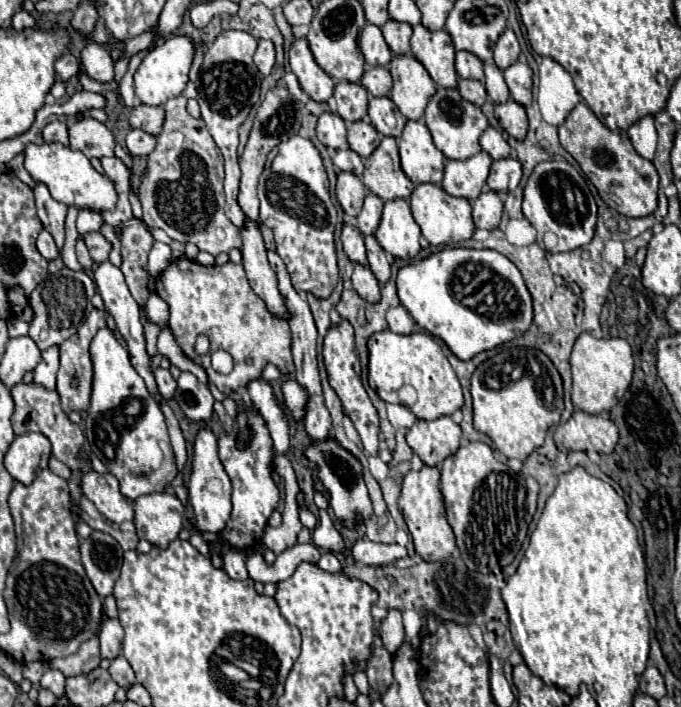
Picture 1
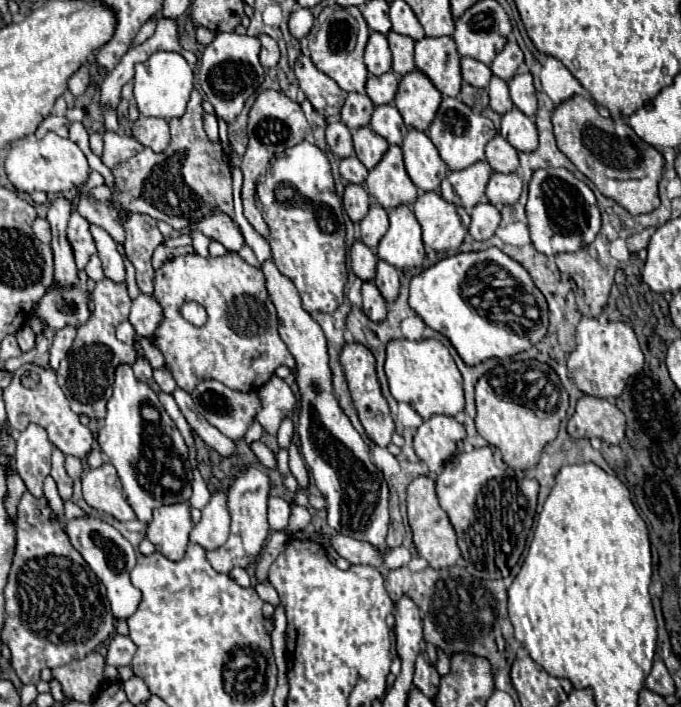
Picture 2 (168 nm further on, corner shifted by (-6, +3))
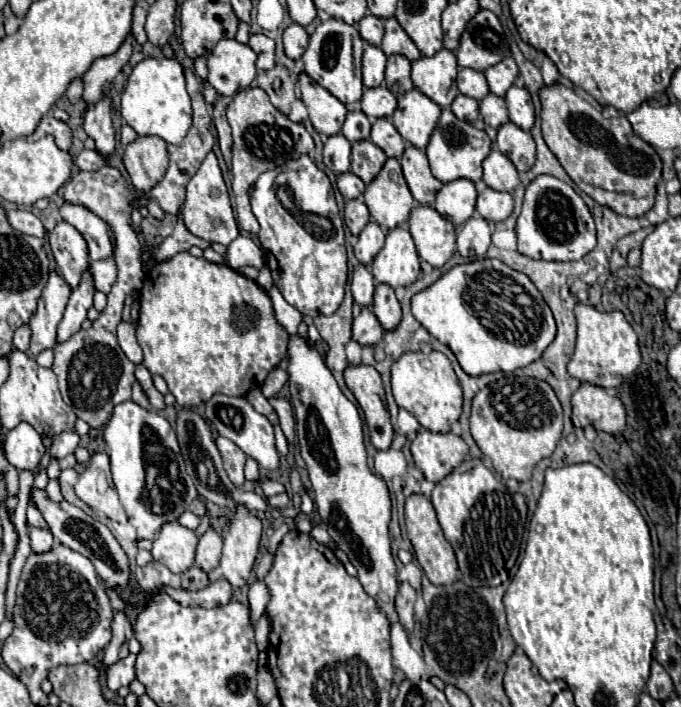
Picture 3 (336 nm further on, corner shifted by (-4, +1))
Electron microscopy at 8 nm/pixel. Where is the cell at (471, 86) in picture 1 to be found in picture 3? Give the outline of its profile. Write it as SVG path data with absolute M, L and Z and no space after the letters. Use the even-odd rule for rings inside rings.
M462 93L454 99L454 103L450 105L450 109L454 111L456 117L466 119L466 121L470 121L470 123L474 123L476 117L478 117L478 113L480 113L478 101L472 99L472 97L468 97L468 95L462 95Z

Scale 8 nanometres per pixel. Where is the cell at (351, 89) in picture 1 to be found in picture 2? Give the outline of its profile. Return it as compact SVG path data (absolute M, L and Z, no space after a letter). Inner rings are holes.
M348 93L346 103L342 107L342 123L350 131L356 131L360 127L368 127L372 111L374 111L374 103L368 99L368 95Z

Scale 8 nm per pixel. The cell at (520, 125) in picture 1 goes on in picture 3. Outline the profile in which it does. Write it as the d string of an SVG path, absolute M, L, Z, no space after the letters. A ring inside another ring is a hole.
M512 121L504 123L498 129L498 149L516 165L518 171L532 167L536 159L536 145L528 131L516 127Z

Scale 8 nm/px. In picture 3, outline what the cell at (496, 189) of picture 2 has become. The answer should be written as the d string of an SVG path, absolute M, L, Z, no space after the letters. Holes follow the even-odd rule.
M478 185L478 201L476 201L476 211L492 221L504 221L514 207L514 197L508 191L496 191L488 185Z

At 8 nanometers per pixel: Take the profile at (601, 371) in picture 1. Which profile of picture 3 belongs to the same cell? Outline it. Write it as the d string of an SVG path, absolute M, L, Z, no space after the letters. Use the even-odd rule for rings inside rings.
M578 303L574 313L578 321L578 339L576 339L576 349L568 363L568 373L578 381L592 383L604 389L620 387L620 383L628 375L632 375L640 365L640 349L634 329L620 311L600 313L594 307Z

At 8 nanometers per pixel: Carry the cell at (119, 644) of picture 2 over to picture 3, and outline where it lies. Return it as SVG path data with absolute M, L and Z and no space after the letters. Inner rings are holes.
M130 653L128 657L108 667L108 687L112 691L116 691L122 685L128 685L134 679L134 661L136 661L136 655Z

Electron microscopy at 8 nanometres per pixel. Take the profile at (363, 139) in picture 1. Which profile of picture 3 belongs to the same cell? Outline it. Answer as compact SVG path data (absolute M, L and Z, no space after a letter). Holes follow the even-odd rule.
M356 141L352 143L352 167L350 171L356 173L364 183L370 183L378 171L382 169L386 161L386 155L380 147L376 147L372 141Z

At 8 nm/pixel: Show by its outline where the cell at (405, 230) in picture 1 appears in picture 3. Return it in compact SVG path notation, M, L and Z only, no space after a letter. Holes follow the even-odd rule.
M408 227L390 229L384 247L372 261L372 275L392 287L412 285L420 275L420 257Z

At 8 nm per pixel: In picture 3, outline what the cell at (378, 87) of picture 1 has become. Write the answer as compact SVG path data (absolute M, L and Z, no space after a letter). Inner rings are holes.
M386 85L366 87L362 95L362 111L368 117L390 117L396 109L396 97Z

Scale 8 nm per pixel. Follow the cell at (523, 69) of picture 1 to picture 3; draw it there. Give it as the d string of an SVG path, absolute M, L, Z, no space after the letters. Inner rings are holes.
M512 85L506 93L506 103L508 103L510 121L522 127L524 131L530 131L534 123L534 105L532 105L532 97L528 89Z

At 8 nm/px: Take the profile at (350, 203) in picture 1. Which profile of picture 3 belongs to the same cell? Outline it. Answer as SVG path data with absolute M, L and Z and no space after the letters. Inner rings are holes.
M350 199L350 201L346 201L344 221L346 221L348 229L352 231L352 235L358 235L364 229L364 225L370 221L370 211L364 205L362 199Z

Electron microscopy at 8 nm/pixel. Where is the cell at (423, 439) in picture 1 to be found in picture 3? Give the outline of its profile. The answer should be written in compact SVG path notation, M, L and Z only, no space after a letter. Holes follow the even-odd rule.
M420 429L416 439L412 441L412 457L418 469L422 469L424 477L432 483L438 483L448 475L452 469L456 469L464 455L468 453L468 445L462 437L454 433L434 433Z

